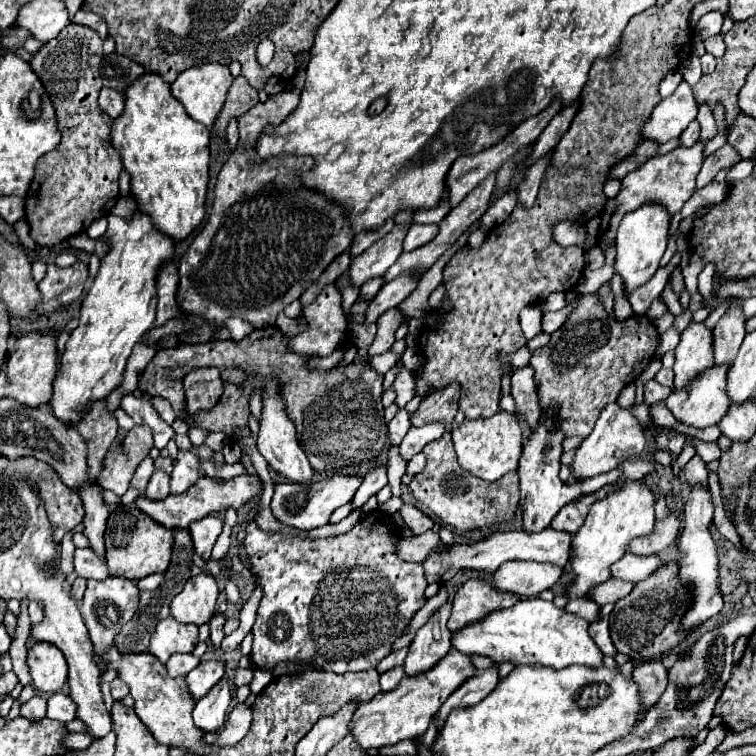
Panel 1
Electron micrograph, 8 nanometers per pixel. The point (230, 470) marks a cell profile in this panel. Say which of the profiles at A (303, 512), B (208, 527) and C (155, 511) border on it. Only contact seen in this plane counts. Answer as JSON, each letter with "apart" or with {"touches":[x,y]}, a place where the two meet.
{"A":"apart","B":"apart","C":{"touches":[221,479]}}

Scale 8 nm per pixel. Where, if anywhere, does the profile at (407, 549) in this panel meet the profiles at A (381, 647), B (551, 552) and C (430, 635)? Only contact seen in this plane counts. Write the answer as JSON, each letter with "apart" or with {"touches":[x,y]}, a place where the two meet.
{"A":{"touches":[401,557]},"B":{"touches":[433,551]},"C":"apart"}

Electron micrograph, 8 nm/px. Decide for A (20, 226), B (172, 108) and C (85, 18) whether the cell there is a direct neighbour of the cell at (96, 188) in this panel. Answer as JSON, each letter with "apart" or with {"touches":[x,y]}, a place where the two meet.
{"A":{"touches":[30,232]},"B":{"touches":[114,147]},"C":{"touches":[90,29]}}

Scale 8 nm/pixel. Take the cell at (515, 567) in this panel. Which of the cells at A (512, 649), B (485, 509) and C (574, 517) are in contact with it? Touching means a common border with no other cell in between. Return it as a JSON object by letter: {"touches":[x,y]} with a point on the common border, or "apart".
{"A":{"touches":[529,598]},"B":"apart","C":"apart"}

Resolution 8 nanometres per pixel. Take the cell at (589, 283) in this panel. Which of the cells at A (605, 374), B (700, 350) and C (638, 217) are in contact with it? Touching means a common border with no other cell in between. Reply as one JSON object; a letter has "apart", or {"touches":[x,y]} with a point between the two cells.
{"A":{"touches":[588,293]},"B":"apart","C":{"touches":[614,258]}}

